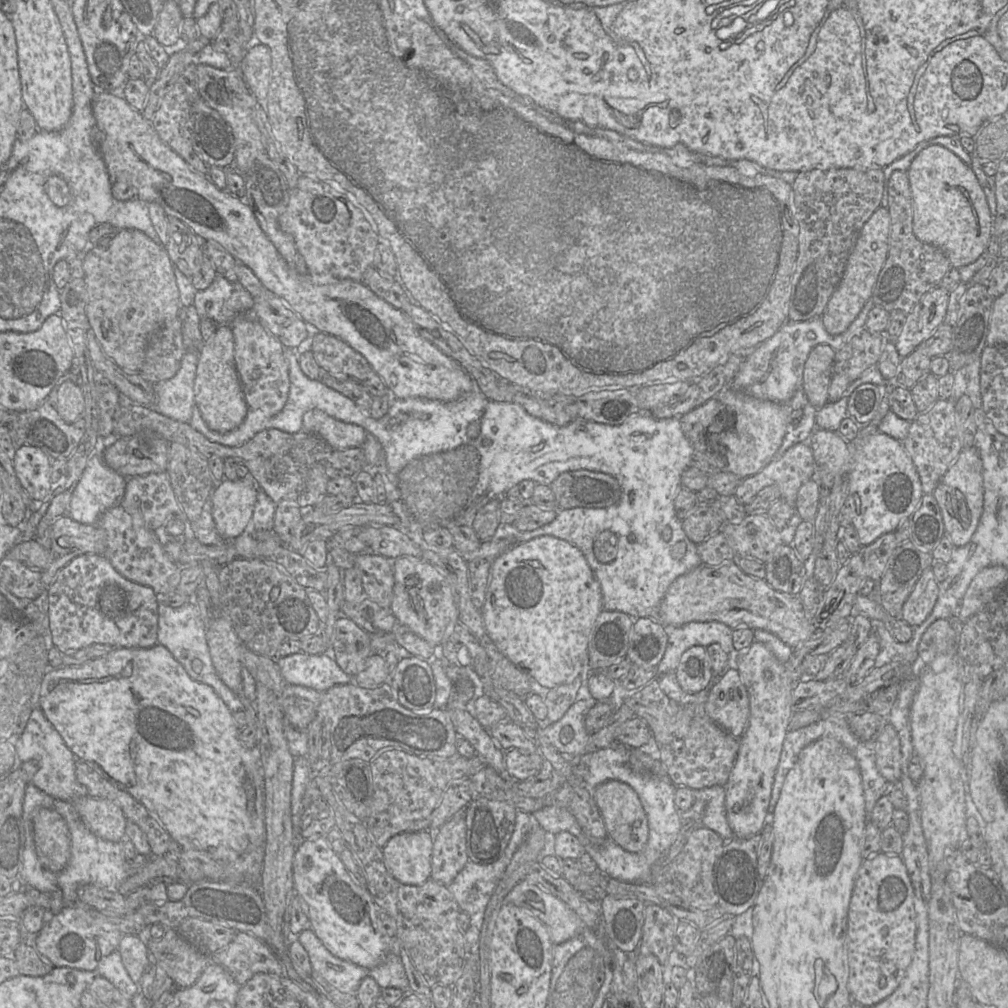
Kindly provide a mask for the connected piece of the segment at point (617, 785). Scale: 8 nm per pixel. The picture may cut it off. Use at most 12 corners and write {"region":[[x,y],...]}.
{"region":[[609,780],[593,798],[608,836],[644,849],[648,820],[637,793]]}

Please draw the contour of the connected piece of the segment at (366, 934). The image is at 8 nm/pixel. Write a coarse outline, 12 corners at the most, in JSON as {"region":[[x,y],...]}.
{"region":[[326,836],[301,840],[296,895],[337,958],[387,956],[377,904]]}

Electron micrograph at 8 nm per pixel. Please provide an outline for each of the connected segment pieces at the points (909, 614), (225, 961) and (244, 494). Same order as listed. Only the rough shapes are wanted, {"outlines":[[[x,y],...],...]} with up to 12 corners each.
{"outlines":[[[932,567],[903,604],[900,619],[911,627],[932,612],[939,583]],[[236,932],[211,955],[241,987],[258,973],[284,975],[272,949]],[[223,479],[212,492],[217,532],[233,541],[249,526],[259,487]]]}

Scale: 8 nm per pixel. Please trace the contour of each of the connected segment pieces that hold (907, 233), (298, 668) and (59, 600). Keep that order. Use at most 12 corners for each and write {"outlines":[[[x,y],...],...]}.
{"outlines":[[[907,172],[891,174],[875,305],[908,314],[953,267],[913,234]],[[330,650],[278,658],[286,684],[317,691],[354,678]],[[78,556],[48,589],[54,647],[158,643],[153,588]]]}

